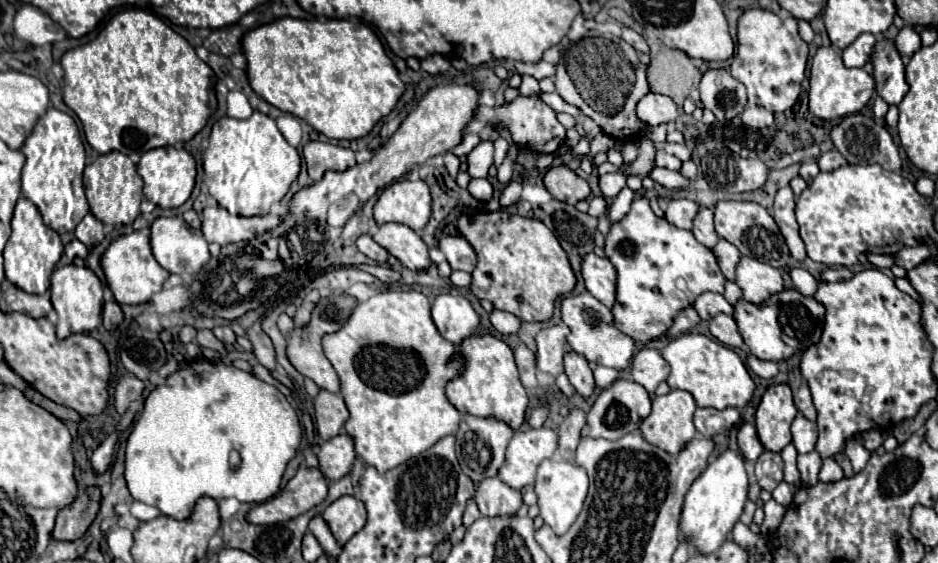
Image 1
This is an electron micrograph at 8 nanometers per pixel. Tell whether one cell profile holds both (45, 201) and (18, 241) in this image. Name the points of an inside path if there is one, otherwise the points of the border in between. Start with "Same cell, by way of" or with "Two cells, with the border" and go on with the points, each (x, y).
Two cells, with the border (22, 195), (37, 206), (43, 217), (43, 222), (49, 228), (52, 228), (52, 231), (60, 235)

